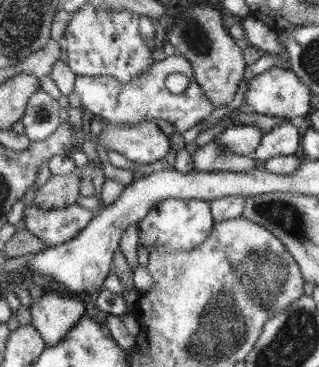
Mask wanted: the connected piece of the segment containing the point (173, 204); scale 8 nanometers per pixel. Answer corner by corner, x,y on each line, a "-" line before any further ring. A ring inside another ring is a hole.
168,198
156,204
148,215
140,221
140,243
151,252
152,250
169,250
169,252
183,252
199,246
208,239
215,224
211,214
211,204
203,200
192,198

